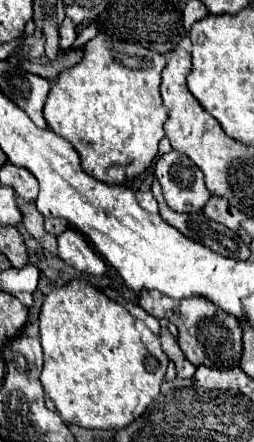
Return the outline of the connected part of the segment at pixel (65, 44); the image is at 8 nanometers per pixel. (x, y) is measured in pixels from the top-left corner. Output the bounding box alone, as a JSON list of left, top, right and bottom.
[60,21,76,51]

